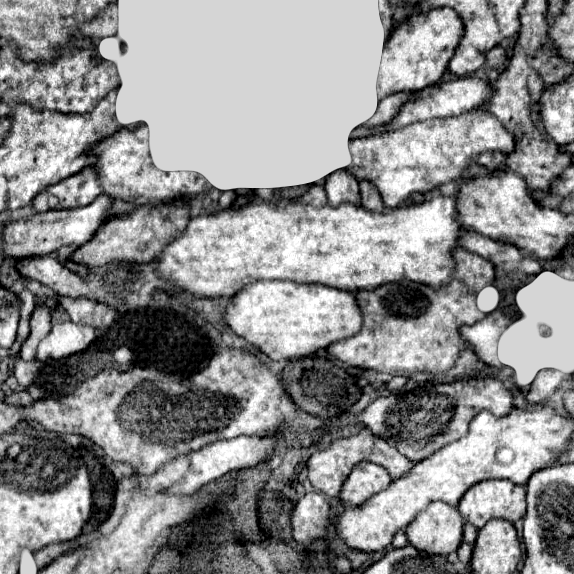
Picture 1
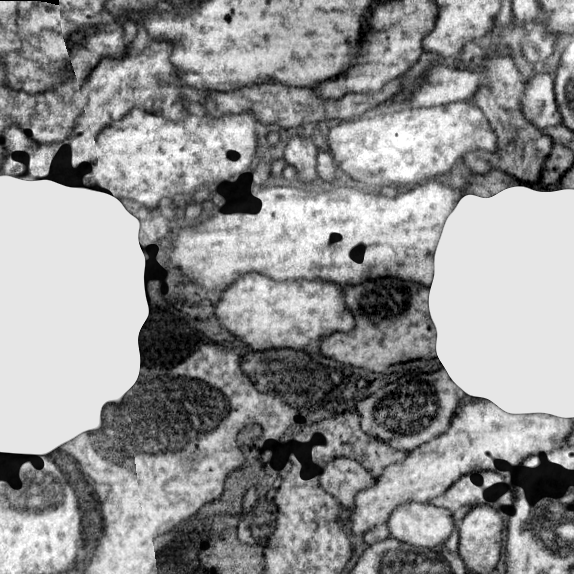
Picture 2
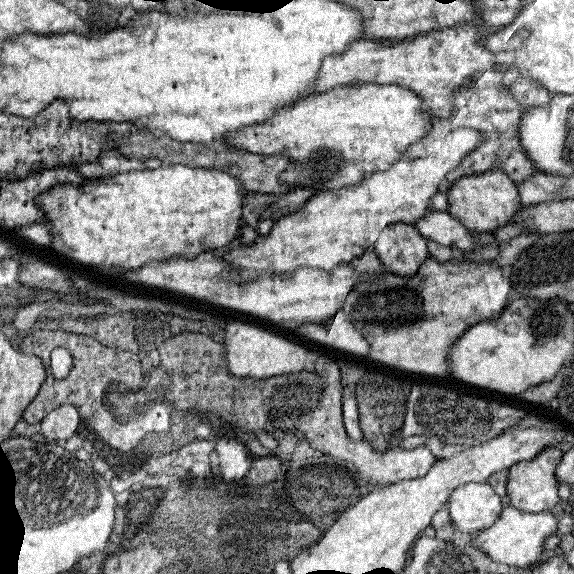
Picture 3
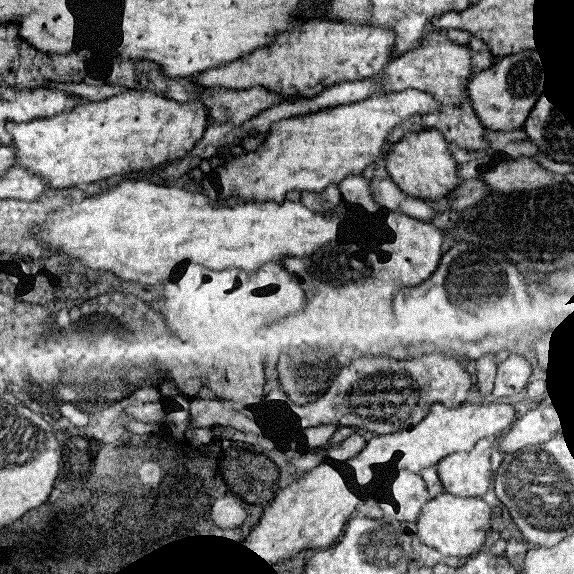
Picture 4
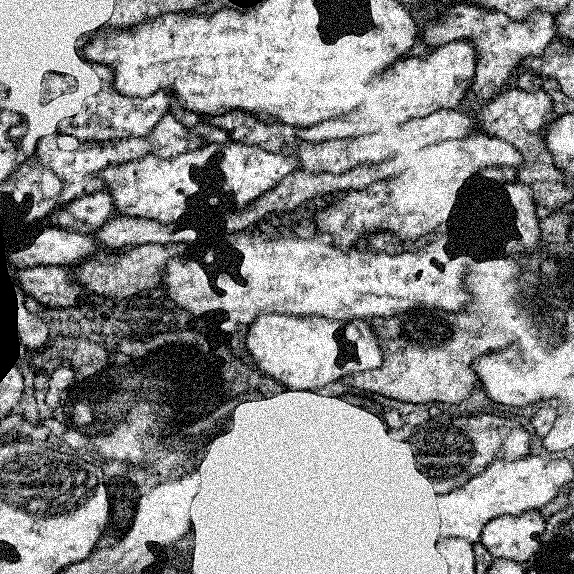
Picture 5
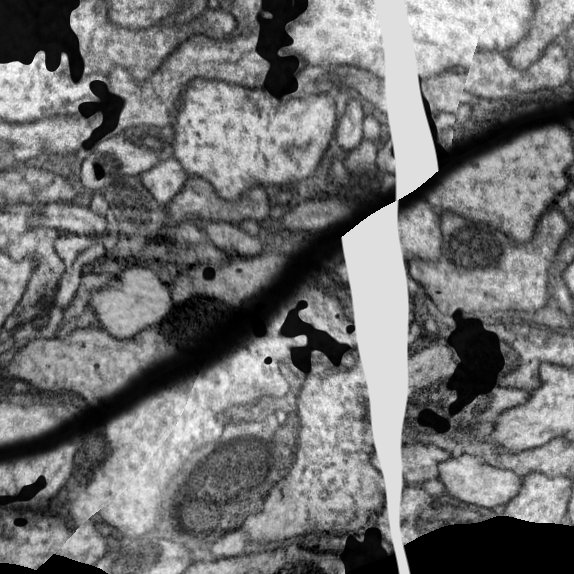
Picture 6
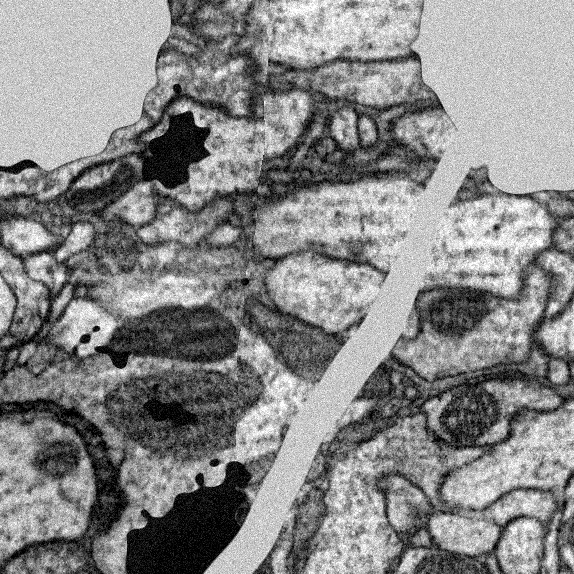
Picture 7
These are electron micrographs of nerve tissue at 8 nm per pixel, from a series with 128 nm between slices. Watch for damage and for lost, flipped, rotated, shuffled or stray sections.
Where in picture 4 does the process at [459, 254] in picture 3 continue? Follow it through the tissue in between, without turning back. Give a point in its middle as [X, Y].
[355, 190]

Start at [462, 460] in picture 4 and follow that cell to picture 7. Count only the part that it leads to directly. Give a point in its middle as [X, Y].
[523, 502]

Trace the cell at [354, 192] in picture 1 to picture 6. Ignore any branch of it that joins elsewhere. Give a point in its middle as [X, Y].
[350, 133]

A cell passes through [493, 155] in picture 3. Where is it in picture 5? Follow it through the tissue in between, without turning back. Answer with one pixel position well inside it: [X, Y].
[516, 116]

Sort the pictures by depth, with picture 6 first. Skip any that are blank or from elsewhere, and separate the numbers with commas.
6, 7, 2, 1, 5, 4, 3

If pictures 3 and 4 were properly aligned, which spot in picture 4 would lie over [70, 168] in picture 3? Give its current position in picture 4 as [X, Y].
[12, 93]

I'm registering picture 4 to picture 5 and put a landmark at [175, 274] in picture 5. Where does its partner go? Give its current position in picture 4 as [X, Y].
[104, 224]

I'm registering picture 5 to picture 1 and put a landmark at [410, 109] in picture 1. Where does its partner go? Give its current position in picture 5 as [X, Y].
[437, 128]

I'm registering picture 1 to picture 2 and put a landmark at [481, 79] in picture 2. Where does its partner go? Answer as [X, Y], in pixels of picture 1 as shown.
[515, 89]

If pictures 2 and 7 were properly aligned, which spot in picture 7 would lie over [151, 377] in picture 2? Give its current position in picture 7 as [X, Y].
[178, 378]

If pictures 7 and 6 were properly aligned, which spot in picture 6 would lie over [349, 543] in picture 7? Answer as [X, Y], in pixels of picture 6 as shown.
[327, 478]

